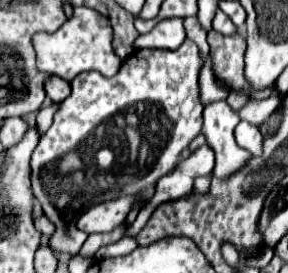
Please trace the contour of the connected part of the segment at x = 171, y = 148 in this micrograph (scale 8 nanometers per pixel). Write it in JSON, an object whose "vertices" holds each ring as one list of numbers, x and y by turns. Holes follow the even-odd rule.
{"vertices":[[185,39,185,43,175,51,137,49,131,57,123,61,119,73,113,77,103,77,97,71,85,71,71,81,71,95,61,103,59,111,55,113,53,125,41,137,31,159,33,193,43,205,45,215,57,227,57,231,49,239,51,249,65,253,73,251,69,249,69,243,73,243,73,229,79,215,105,201,105,197,107,201,133,197,139,191,153,187,163,175,171,173,177,167,181,151,195,135,201,133,203,125,203,105,199,101,199,71,199,49,191,39],[71,157,77,157,79,163,67,161],[87,167,91,167,91,183,83,179]]}

